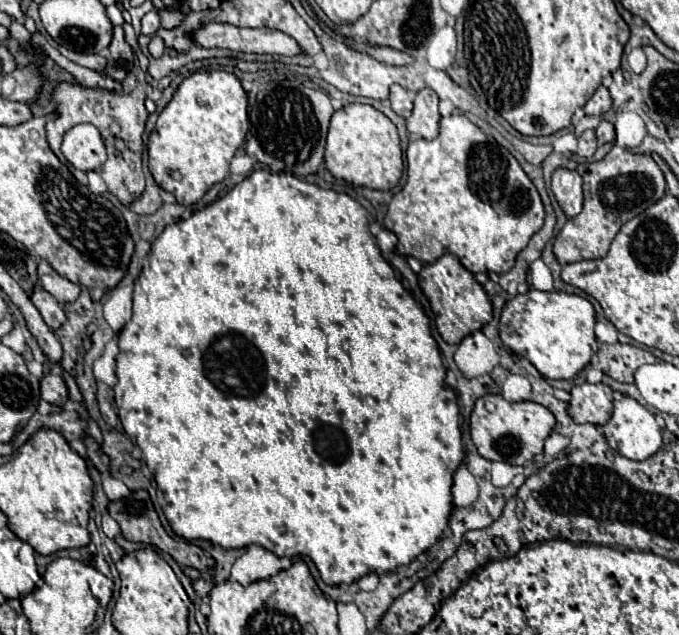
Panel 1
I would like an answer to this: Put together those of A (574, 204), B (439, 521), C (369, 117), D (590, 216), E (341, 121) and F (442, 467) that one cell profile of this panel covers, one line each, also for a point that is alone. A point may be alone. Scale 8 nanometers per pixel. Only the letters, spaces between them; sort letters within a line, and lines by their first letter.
A
B F
C E
D

